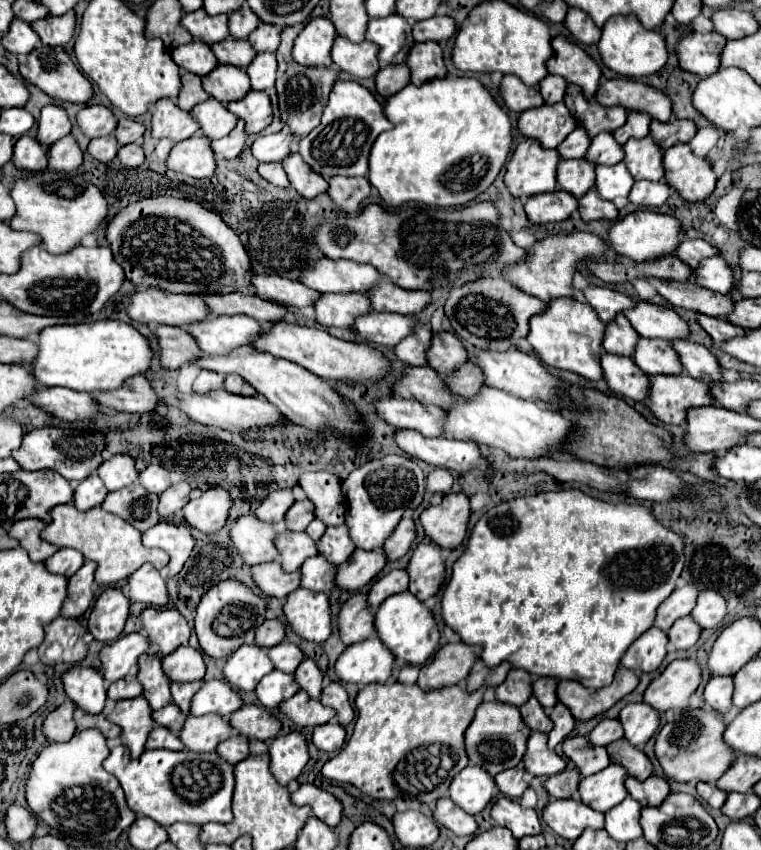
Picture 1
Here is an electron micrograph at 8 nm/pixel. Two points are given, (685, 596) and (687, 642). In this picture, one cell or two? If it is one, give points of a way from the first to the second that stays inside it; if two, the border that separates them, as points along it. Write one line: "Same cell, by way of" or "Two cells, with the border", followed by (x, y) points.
Two cells, with the border (667, 632), (678, 619), (690, 615)

